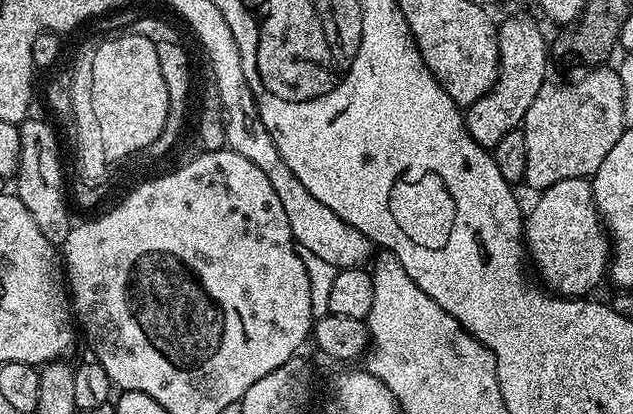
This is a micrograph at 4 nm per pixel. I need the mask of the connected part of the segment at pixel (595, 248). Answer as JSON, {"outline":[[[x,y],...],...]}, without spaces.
{"outline":[[[590,178],[560,180],[537,195],[534,207],[524,218],[524,250],[538,269],[537,277],[547,291],[564,298],[586,298],[607,277],[612,243],[594,203],[594,187]]]}

